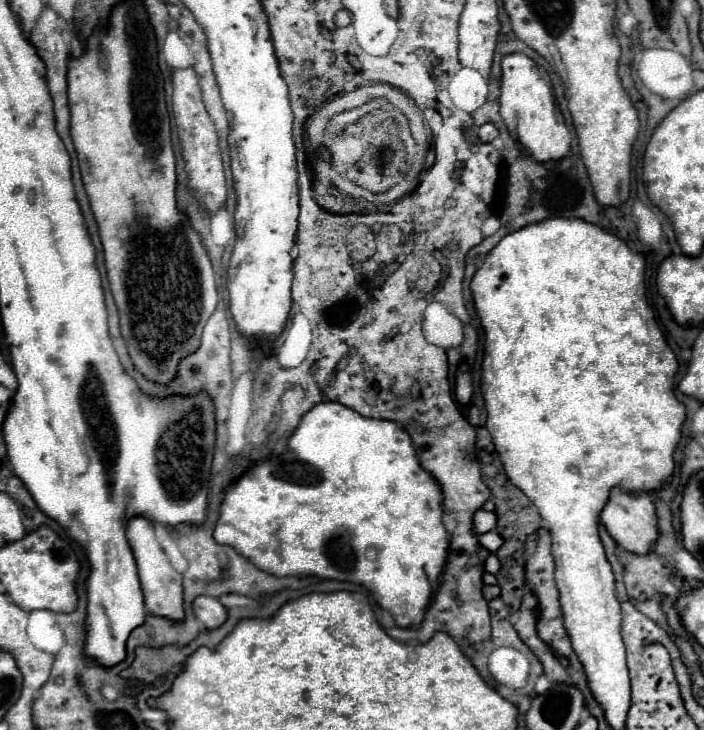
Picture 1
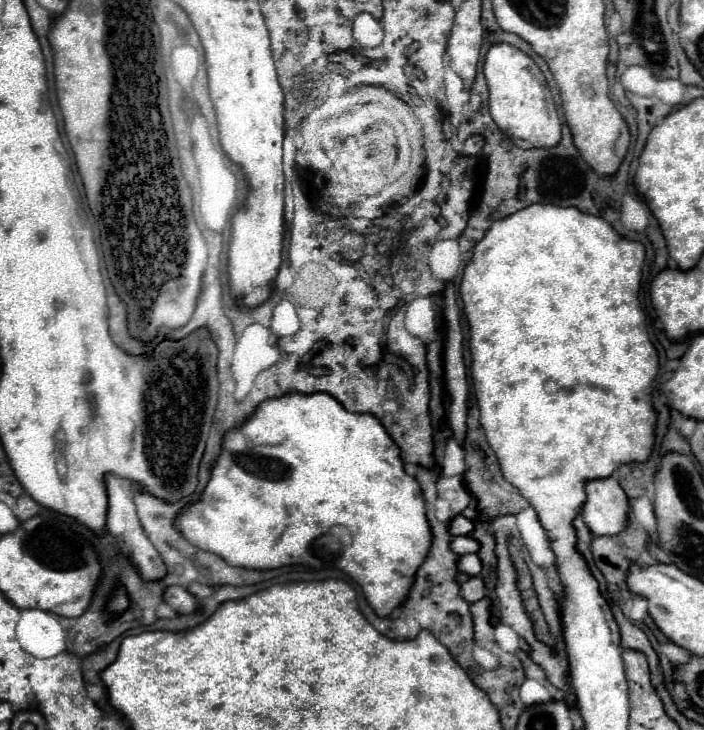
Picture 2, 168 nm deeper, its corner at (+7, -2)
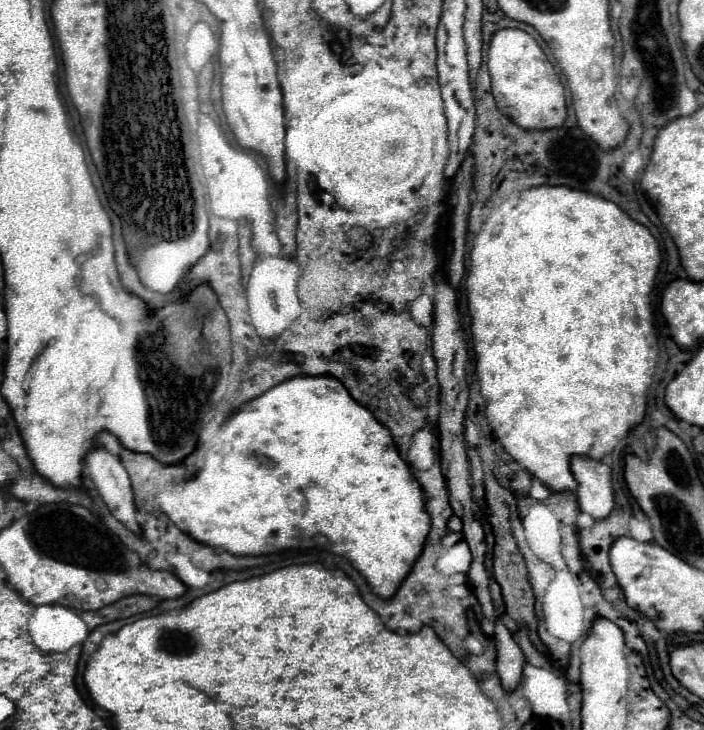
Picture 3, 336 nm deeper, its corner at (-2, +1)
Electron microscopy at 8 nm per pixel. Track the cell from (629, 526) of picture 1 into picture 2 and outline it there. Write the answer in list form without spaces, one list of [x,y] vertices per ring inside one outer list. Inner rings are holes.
[[[614,477],[592,479],[584,487],[586,501],[580,517],[592,535],[616,535],[628,521],[628,497]]]

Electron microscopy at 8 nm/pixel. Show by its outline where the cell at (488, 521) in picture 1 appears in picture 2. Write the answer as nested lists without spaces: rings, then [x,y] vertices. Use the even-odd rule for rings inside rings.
[[[456,515],[450,521],[450,533],[452,535],[470,535],[474,529],[474,523],[470,519],[466,519],[464,515]]]

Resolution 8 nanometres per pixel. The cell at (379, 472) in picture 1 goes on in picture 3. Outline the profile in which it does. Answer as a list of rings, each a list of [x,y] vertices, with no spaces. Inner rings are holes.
[[[295,376],[289,378],[265,394],[257,396],[255,400],[239,406],[235,414],[221,426],[217,434],[217,444],[207,452],[203,466],[197,470],[197,476],[189,482],[167,486],[165,490],[159,492],[157,504],[161,510],[173,520],[173,524],[195,538],[197,542],[203,542],[213,548],[223,548],[235,556],[261,556],[261,554],[273,554],[273,552],[283,552],[283,550],[295,550],[295,548],[313,548],[313,546],[323,546],[337,556],[343,556],[352,566],[359,570],[369,582],[371,590],[383,598],[389,600],[393,594],[399,590],[401,582],[409,576],[413,570],[417,558],[423,552],[425,538],[431,530],[431,518],[425,510],[425,500],[423,500],[423,490],[415,476],[411,474],[409,464],[399,456],[397,446],[391,438],[391,432],[375,420],[375,416],[359,406],[347,392],[347,388],[331,376]]]

